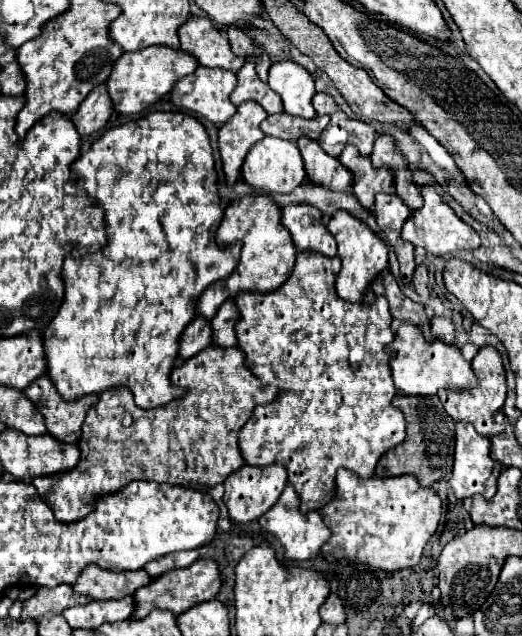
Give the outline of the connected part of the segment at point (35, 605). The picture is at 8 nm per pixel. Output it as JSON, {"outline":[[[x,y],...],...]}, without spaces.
{"outline":[[[61,584],[55,588],[39,588],[35,596],[31,596],[29,600],[23,602],[21,620],[27,620],[27,618],[39,620],[47,612],[61,614],[65,608],[71,606],[73,596],[75,596],[75,592],[73,592],[73,586],[69,586],[69,584]]]}

